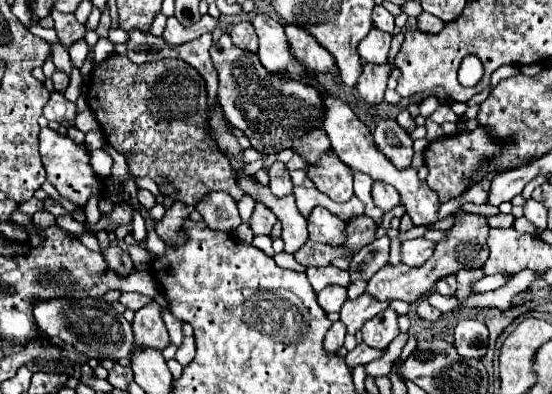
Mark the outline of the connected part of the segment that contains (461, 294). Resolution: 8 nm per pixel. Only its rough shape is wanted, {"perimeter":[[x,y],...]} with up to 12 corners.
{"perimeter":[[482,269],[460,271],[456,299],[472,295],[470,285],[484,277]]}

